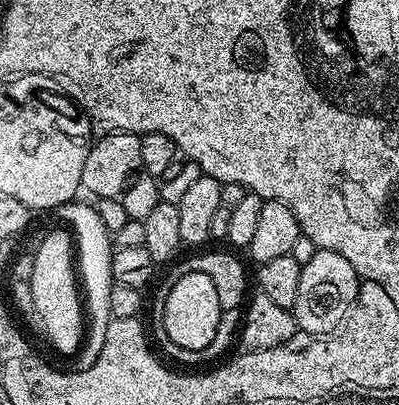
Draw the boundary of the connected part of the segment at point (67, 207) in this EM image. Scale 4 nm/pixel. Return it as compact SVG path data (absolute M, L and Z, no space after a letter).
M82 199L67 201L57 210L62 224L73 234L73 245L77 250L77 277L81 282L81 293L85 298L85 313L89 324L85 329L82 346L74 358L75 369L89 371L93 363L97 363L97 355L101 355L101 347L105 347L107 324L112 315L109 311L109 291L113 284L111 280L111 254L113 252L113 237L108 233L105 223L101 223L101 215L97 215L94 204L86 205Z

